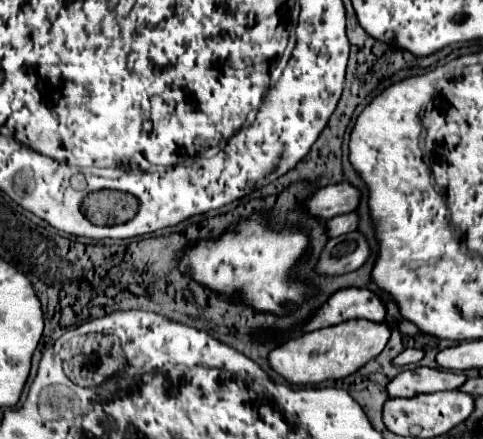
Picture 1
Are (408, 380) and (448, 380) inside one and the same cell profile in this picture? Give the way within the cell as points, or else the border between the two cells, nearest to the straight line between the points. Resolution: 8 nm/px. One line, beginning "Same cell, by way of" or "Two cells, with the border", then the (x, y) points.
Same cell, by way of (439, 376)

